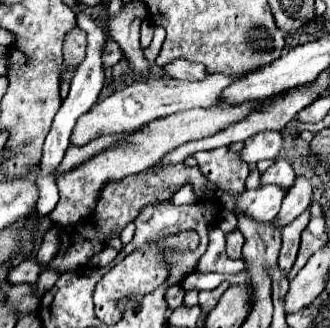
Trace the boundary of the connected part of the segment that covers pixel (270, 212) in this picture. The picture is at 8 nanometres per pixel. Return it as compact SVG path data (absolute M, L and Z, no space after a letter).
M260 185L252 191L244 191L240 197L232 197L230 193L224 193L220 203L228 211L242 211L254 221L270 223L280 211L280 203L284 195L286 189L280 185Z

